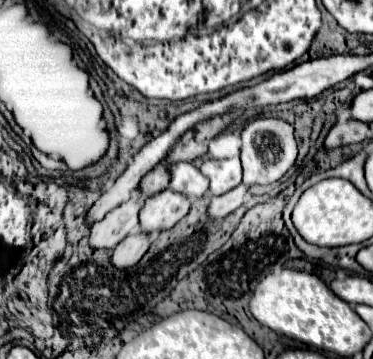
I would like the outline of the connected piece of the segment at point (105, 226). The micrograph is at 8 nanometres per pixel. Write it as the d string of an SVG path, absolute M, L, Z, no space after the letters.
M136 188L128 202L114 208L112 212L106 214L104 220L100 220L92 226L90 240L88 240L90 246L94 250L100 250L100 248L114 250L114 246L118 242L122 242L122 238L126 238L128 234L136 234L138 226L140 226L138 212L142 206L144 206L144 196Z

